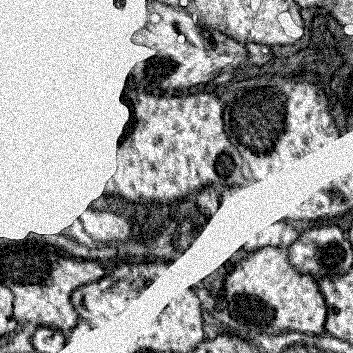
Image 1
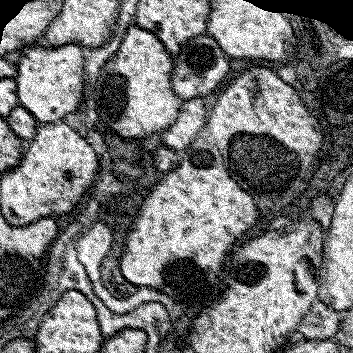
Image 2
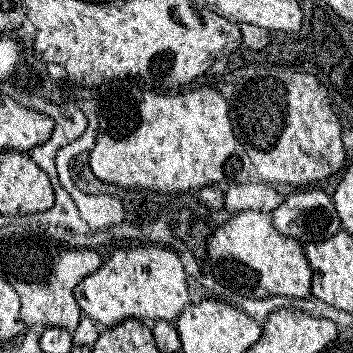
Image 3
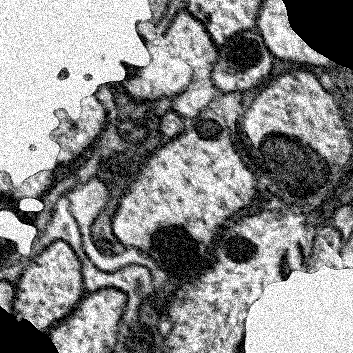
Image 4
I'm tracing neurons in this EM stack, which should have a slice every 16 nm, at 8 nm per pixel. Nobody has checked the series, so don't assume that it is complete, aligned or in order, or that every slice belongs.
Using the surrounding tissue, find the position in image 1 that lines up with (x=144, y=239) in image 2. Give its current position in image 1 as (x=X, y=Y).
(x=135, y=182)

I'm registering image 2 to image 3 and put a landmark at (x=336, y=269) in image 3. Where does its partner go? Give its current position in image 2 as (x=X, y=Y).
(x=170, y=15)

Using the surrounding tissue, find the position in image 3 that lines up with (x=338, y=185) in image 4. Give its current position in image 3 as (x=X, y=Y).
(x=277, y=64)

